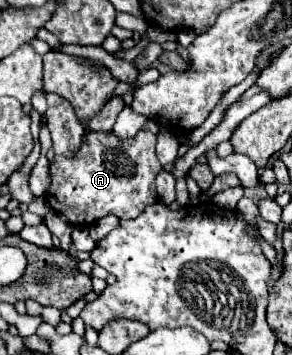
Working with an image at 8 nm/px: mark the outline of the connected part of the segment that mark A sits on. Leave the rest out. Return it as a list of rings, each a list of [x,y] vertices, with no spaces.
[[[140,130],[134,138],[130,140],[120,140],[112,132],[86,132],[84,140],[74,154],[74,158],[68,156],[56,156],[50,164],[50,188],[46,194],[48,206],[68,218],[72,226],[86,226],[94,224],[96,220],[114,214],[118,218],[136,218],[144,212],[146,206],[154,204],[158,200],[156,192],[156,176],[162,172],[162,164],[156,158],[154,152],[156,146],[156,134],[150,130]]]

